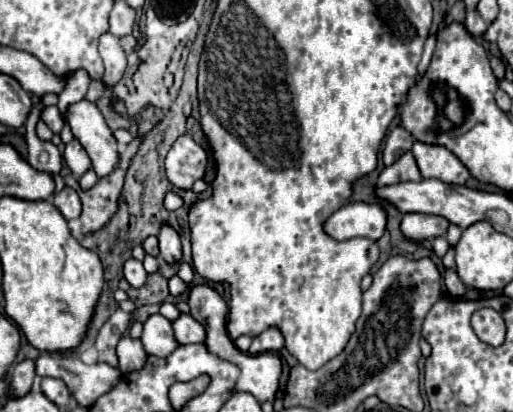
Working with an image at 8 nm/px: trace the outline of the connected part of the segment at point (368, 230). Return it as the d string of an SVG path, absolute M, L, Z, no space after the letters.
M349 202L323 222L323 230L333 240L349 240L357 236L379 240L385 232L385 224L387 214L381 204Z

